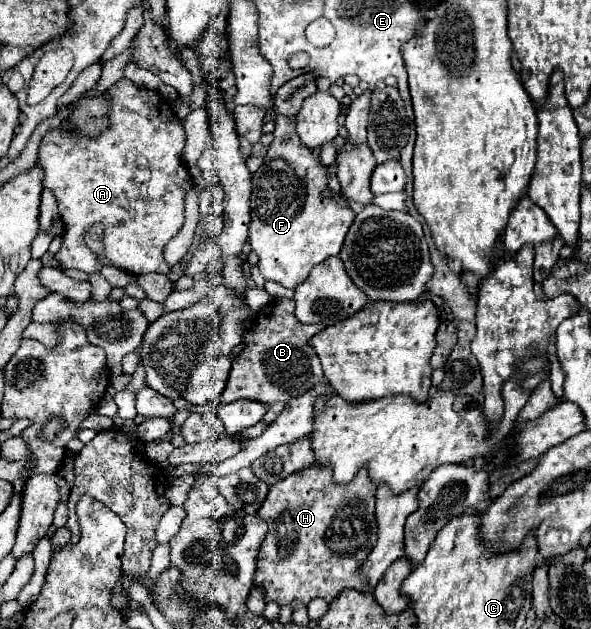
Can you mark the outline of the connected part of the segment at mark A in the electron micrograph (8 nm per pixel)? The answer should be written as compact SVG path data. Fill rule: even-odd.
M121 78L117 84L109 88L109 98L111 126L105 132L101 132L97 140L87 140L77 134L63 134L59 128L47 132L41 140L37 164L45 170L43 184L57 196L59 216L65 226L65 242L61 250L55 254L55 258L61 270L83 270L87 274L99 272L101 262L85 246L83 234L91 224L103 222L107 264L135 276L147 272L169 274L169 266L163 260L163 248L181 230L185 220L185 194L193 188L193 178L189 176L189 170L181 160L181 152L185 150L183 124L173 114L171 104L165 98L161 98L157 90L139 88L125 78Z

